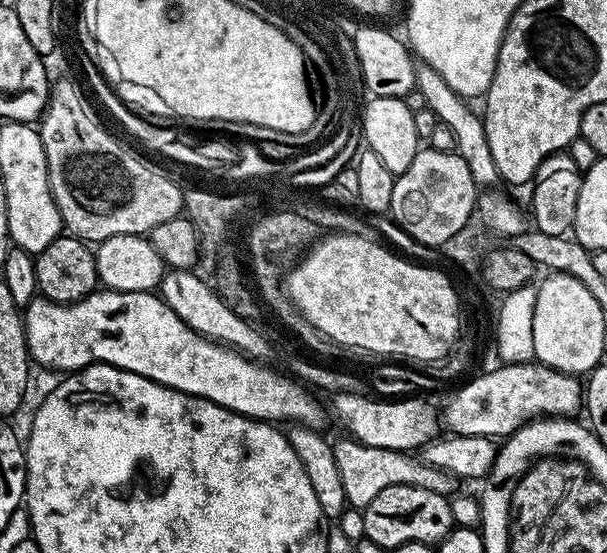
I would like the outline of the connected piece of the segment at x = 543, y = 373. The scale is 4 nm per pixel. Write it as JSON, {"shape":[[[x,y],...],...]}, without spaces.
{"shape":[[[532,361],[527,364],[500,364],[497,369],[487,371],[465,384],[443,409],[443,423],[446,430],[461,436],[483,436],[503,439],[529,420],[542,416],[572,416],[583,405],[582,382],[572,374],[561,373],[549,365]]]}

